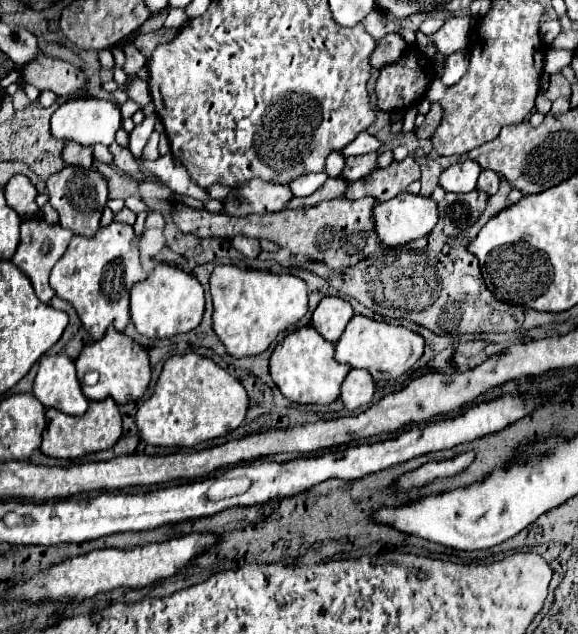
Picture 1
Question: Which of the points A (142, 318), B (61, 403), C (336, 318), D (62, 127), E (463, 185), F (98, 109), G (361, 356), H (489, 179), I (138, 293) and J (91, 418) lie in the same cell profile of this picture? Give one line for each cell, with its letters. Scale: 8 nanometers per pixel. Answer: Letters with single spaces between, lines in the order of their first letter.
A I
B
C
D F
E
G
H
J

